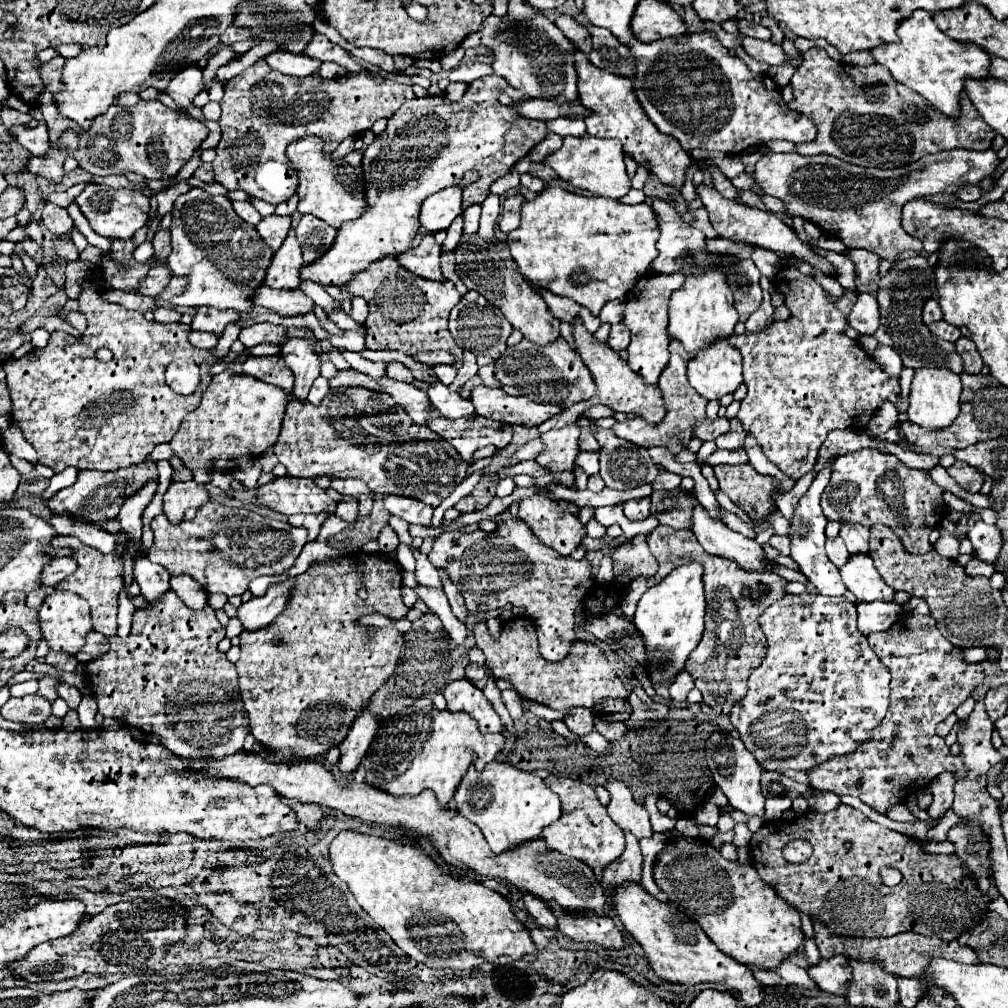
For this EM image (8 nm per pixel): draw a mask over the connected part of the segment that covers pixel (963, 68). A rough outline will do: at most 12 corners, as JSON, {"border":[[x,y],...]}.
{"border":[[928,11],[872,49],[892,77],[946,117],[964,79],[988,79],[990,55],[960,45]]}

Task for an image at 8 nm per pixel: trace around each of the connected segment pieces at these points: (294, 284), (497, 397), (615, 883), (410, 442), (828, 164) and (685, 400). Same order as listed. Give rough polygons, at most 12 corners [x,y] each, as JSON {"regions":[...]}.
{"regions":[[[292,229],[268,267],[272,289],[298,289],[302,251]],[[484,385],[472,389],[482,417],[522,427],[542,425],[564,411],[510,397]],[[626,833],[626,849],[602,875],[612,909],[614,893],[624,883],[640,883],[642,851]],[[390,395],[292,397],[272,449],[294,477],[354,477],[438,507],[466,479]],[[992,149],[898,167],[764,153],[754,179],[848,249],[922,251],[916,197],[992,177]],[[670,341],[658,389],[666,417],[614,423],[614,435],[638,447],[680,453],[706,399],[686,377],[690,355]]]}

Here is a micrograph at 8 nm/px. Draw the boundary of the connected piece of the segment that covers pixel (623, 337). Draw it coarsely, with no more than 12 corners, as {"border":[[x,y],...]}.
{"border":[[612,325],[608,345],[616,353],[630,345],[630,331]]}

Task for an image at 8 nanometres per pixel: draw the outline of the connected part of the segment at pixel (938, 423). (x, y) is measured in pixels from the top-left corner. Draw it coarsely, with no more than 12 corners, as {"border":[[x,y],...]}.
{"border":[[916,369],[908,417],[928,431],[960,411],[960,377]]}

